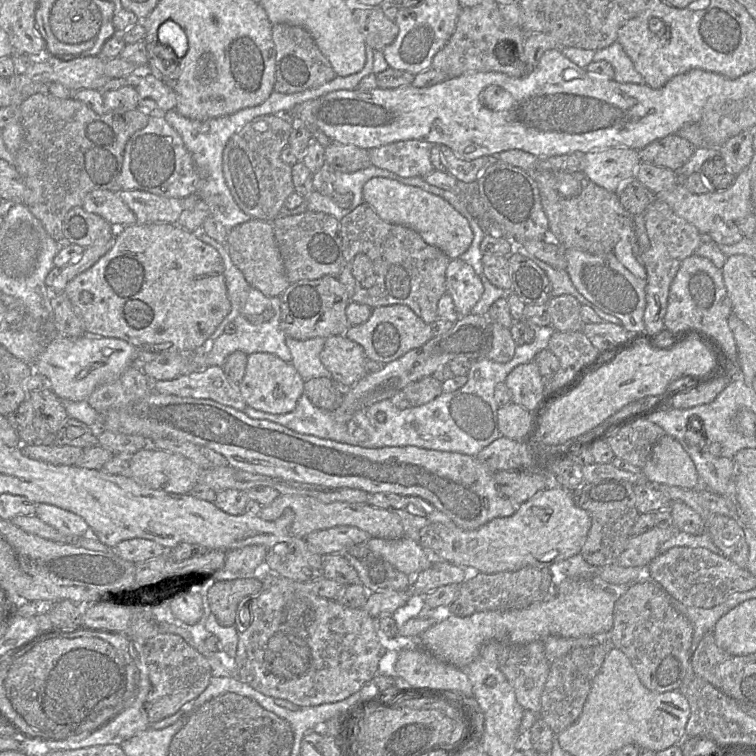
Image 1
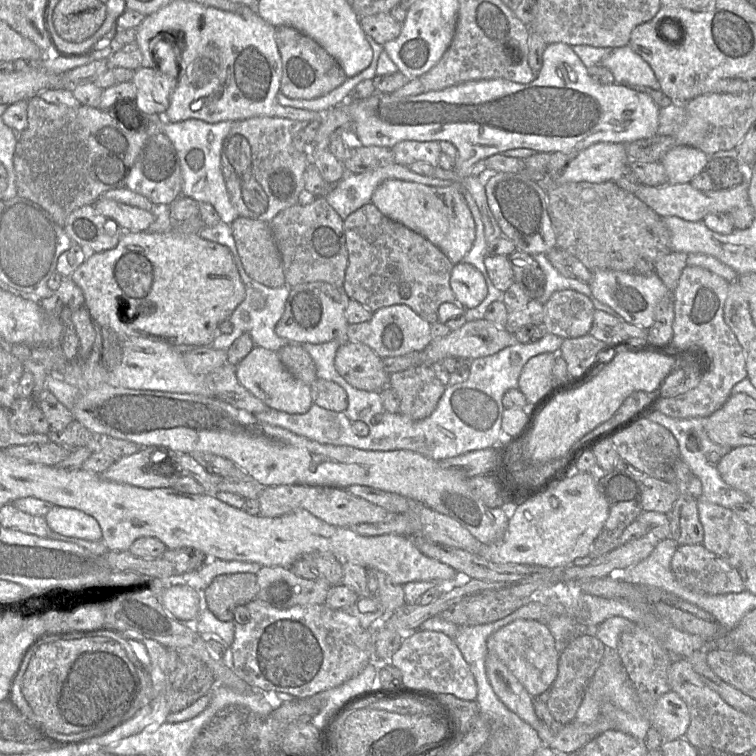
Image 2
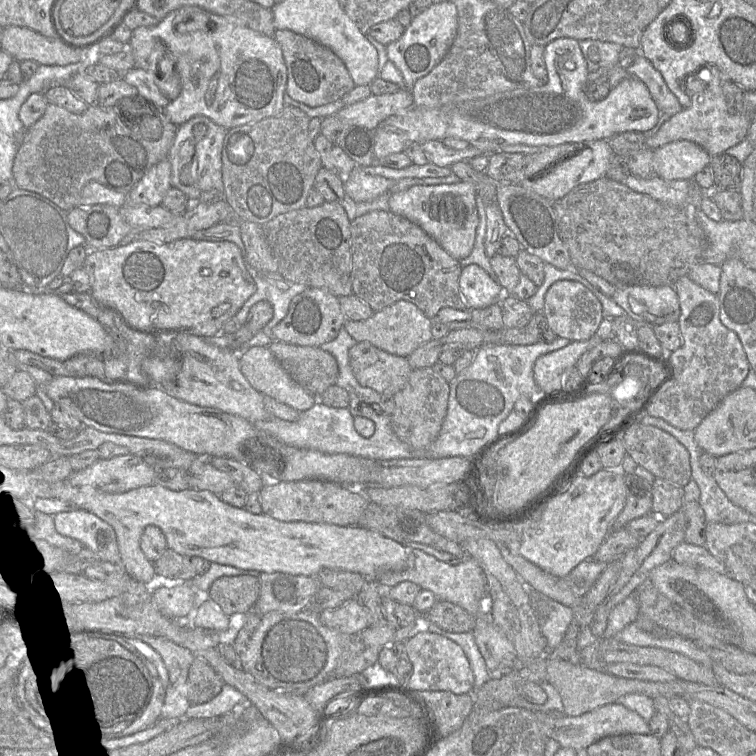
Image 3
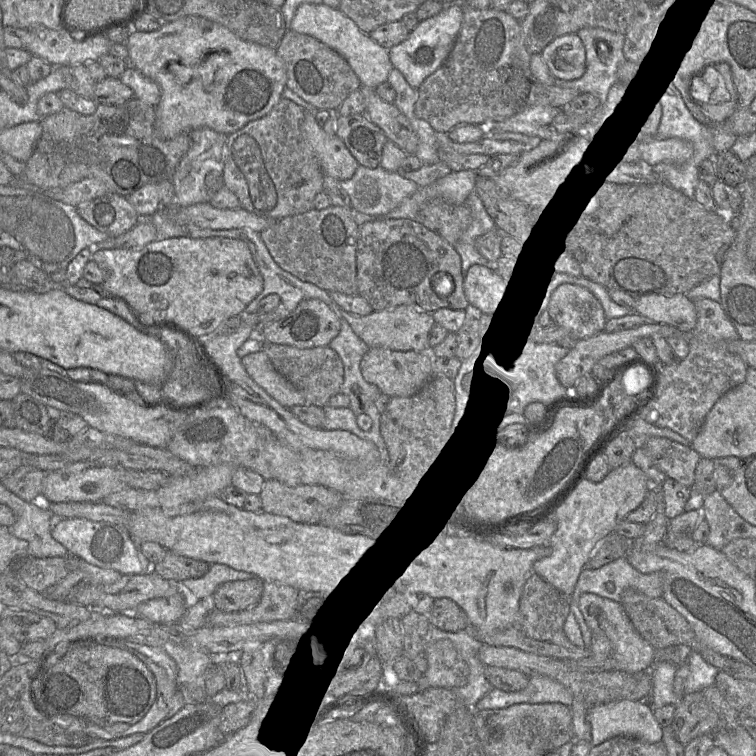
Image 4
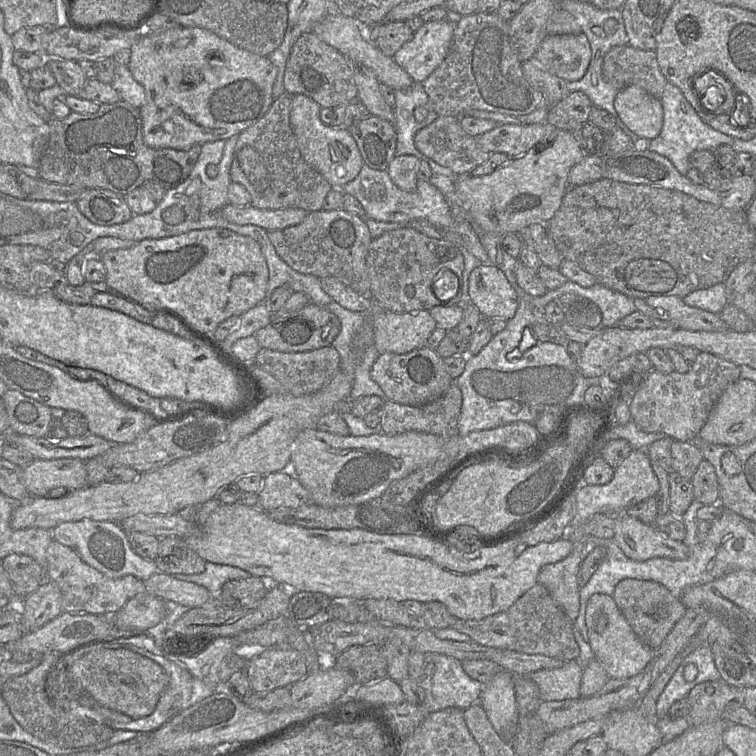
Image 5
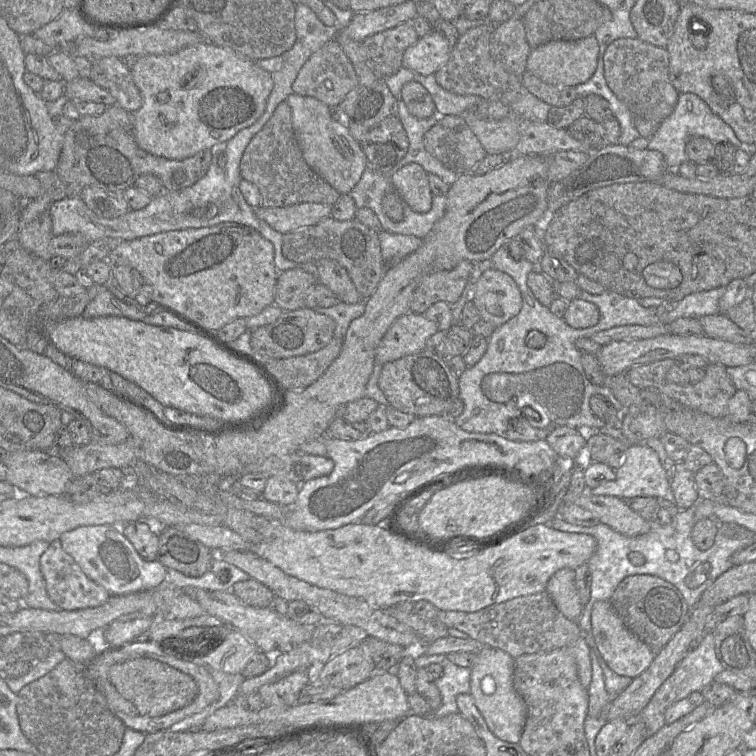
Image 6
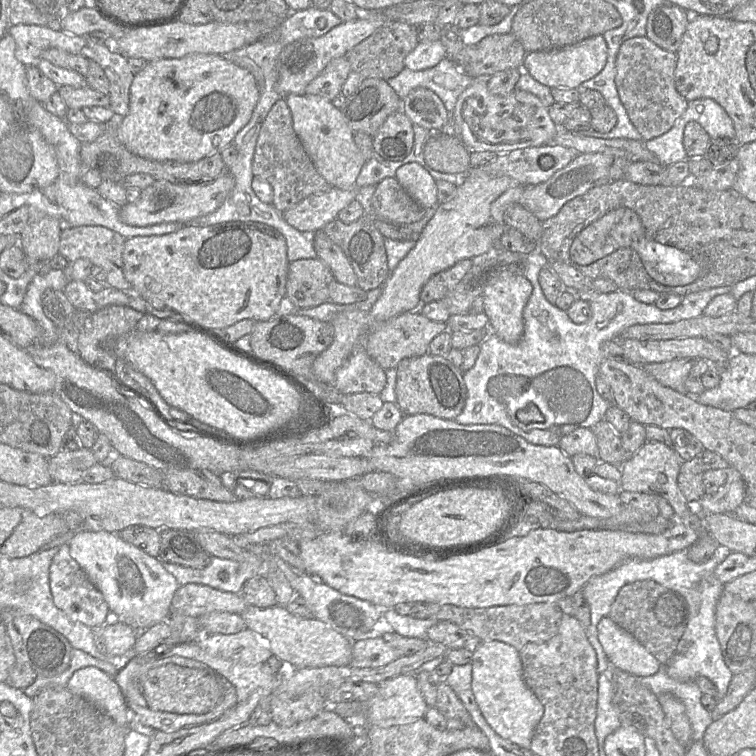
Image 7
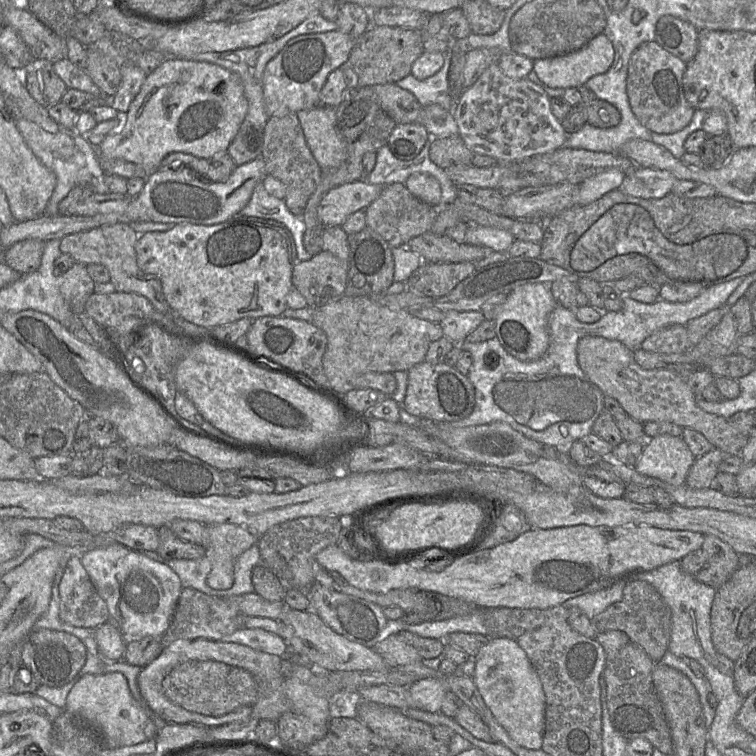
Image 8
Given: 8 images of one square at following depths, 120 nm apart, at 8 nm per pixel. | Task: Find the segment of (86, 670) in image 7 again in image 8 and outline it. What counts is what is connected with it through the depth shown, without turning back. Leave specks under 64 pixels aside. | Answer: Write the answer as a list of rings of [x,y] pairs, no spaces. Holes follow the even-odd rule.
[[[120,672],[86,674],[79,678],[68,694],[66,710],[93,726],[99,732],[103,745],[110,749],[136,745],[154,739],[157,734],[155,724],[134,699],[126,677]]]

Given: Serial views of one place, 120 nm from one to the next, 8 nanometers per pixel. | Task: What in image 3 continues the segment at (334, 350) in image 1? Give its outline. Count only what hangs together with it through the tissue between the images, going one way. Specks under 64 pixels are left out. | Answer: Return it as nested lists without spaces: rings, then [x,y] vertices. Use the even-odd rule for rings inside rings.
[[[357,342],[349,350],[349,363],[359,384],[372,388],[380,394],[391,393],[394,395],[401,390],[413,370],[406,357],[390,354],[369,342]]]

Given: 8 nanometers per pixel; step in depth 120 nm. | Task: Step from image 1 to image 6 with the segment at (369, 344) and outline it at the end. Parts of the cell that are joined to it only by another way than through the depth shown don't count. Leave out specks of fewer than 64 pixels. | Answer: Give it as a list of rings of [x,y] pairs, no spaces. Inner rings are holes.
[[[409,312],[400,316],[387,330],[376,349],[379,364],[385,364],[426,349],[430,336],[438,331],[435,322],[423,314]]]

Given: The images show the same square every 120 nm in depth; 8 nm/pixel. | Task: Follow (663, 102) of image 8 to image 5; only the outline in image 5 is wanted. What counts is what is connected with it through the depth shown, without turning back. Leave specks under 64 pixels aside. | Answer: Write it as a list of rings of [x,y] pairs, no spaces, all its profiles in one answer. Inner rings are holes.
[[[630,45],[610,49],[604,56],[602,73],[619,91],[638,86],[659,99],[667,84],[655,50],[641,50]]]

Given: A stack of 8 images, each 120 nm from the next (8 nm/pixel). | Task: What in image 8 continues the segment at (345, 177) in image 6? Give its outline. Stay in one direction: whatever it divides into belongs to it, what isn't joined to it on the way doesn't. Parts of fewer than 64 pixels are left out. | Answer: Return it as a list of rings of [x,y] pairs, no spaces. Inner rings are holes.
[[[319,104],[296,114],[321,170],[338,167],[346,157],[346,144],[336,128],[336,109]]]

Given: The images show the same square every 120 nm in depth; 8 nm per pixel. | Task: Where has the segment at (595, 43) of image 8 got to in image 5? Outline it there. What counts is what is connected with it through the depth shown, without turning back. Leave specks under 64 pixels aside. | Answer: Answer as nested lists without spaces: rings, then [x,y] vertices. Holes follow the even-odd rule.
[[[585,34],[548,35],[533,58],[541,67],[566,82],[577,81],[586,74],[592,57]]]

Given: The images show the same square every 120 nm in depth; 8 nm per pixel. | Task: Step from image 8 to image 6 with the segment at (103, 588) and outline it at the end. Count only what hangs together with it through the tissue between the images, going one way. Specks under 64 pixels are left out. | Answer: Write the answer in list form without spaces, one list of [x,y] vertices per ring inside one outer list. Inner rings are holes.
[[[119,525],[81,526],[63,533],[63,549],[82,571],[111,595],[124,595],[156,588],[166,582],[167,569],[157,559],[145,560],[124,536]]]

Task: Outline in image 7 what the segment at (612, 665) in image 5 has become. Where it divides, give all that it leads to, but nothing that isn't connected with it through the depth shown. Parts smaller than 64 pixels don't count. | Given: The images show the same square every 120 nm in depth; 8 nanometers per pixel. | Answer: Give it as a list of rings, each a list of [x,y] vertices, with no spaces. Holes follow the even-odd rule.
[[[609,616],[600,620],[597,629],[610,665],[636,677],[651,676],[663,667],[643,644]]]

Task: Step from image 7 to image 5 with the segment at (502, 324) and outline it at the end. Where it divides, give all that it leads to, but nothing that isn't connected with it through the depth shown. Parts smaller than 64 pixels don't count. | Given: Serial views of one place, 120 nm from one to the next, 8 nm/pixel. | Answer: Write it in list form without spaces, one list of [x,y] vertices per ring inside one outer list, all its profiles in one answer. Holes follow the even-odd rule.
[[[486,263],[469,277],[469,301],[483,318],[510,320],[516,314],[519,298],[504,272]]]

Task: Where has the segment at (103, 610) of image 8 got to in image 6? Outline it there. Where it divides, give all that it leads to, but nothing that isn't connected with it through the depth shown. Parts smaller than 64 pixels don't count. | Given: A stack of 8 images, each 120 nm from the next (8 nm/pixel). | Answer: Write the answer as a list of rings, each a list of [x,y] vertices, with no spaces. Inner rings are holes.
[[[60,539],[51,542],[42,554],[41,571],[43,573],[48,594],[53,602],[64,610],[80,610],[103,605],[111,594],[100,584],[90,579],[63,549]]]

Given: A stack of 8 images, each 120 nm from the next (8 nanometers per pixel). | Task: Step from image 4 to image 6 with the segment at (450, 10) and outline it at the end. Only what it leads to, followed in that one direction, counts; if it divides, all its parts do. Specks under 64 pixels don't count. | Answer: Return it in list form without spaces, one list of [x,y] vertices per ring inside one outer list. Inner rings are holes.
[[[432,30],[405,50],[402,67],[424,76],[434,74],[448,61],[451,50],[448,40]]]

